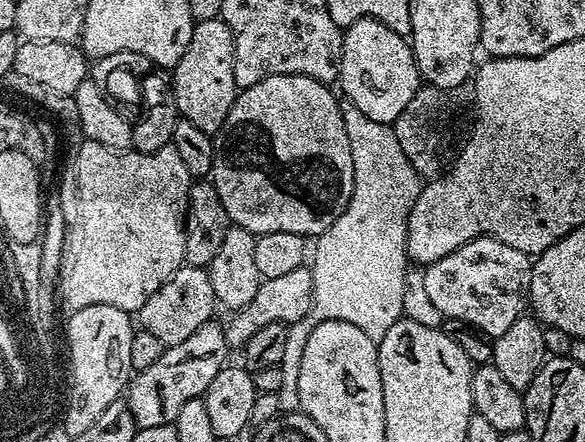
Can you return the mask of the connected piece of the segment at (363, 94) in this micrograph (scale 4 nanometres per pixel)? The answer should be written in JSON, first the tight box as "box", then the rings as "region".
{"box":[338,17,422,124],"region":[[[371,17],[356,20],[343,34],[338,85],[347,96],[345,98],[370,119],[395,124],[422,84],[409,40]]]}

